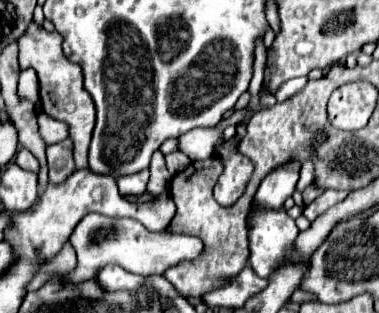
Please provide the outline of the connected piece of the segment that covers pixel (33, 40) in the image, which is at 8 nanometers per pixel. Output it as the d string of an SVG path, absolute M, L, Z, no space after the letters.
M30 24L26 30L26 36L22 36L20 42L20 66L22 68L34 68L38 72L40 80L40 100L42 108L48 116L66 122L68 124L68 136L74 142L74 160L76 168L84 170L88 168L88 146L94 130L94 102L92 96L84 90L82 84L82 68L62 54L62 42L56 32L46 32L42 28L36 28L36 24Z

